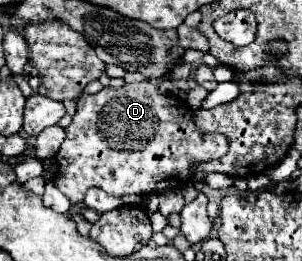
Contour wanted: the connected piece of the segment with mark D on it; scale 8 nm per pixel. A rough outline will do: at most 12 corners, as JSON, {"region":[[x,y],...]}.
{"region":[[155,82],[81,94],[53,184],[71,204],[183,188],[229,142]]}

